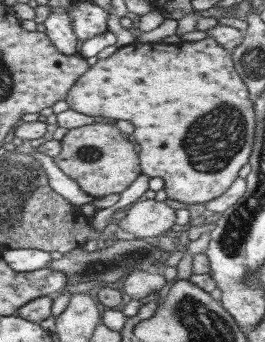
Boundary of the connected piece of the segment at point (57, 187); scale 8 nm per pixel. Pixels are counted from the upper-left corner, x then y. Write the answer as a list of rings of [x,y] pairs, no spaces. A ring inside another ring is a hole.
[[[34,150],[29,156],[41,163],[41,168],[47,175],[47,181],[51,189],[57,192],[59,196],[63,196],[71,205],[82,206],[94,201],[94,197],[83,192],[83,190],[79,188],[79,184],[77,184],[75,180],[71,180],[71,178],[55,164],[53,157],[47,156],[47,154],[43,154],[37,150]]]

